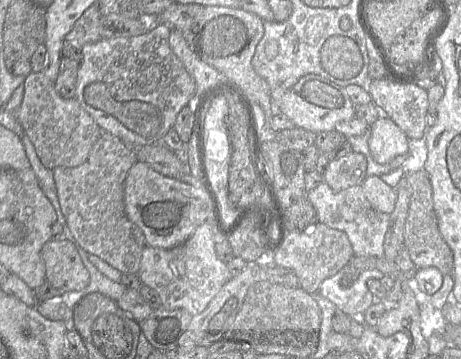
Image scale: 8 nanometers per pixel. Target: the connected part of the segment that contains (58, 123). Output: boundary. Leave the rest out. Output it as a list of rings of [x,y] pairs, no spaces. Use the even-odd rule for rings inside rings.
[[[42,71],[31,72],[24,81],[24,96],[18,110],[18,121],[33,143],[42,164],[49,169],[76,167],[84,163],[101,136],[102,129],[75,97],[63,98]]]

